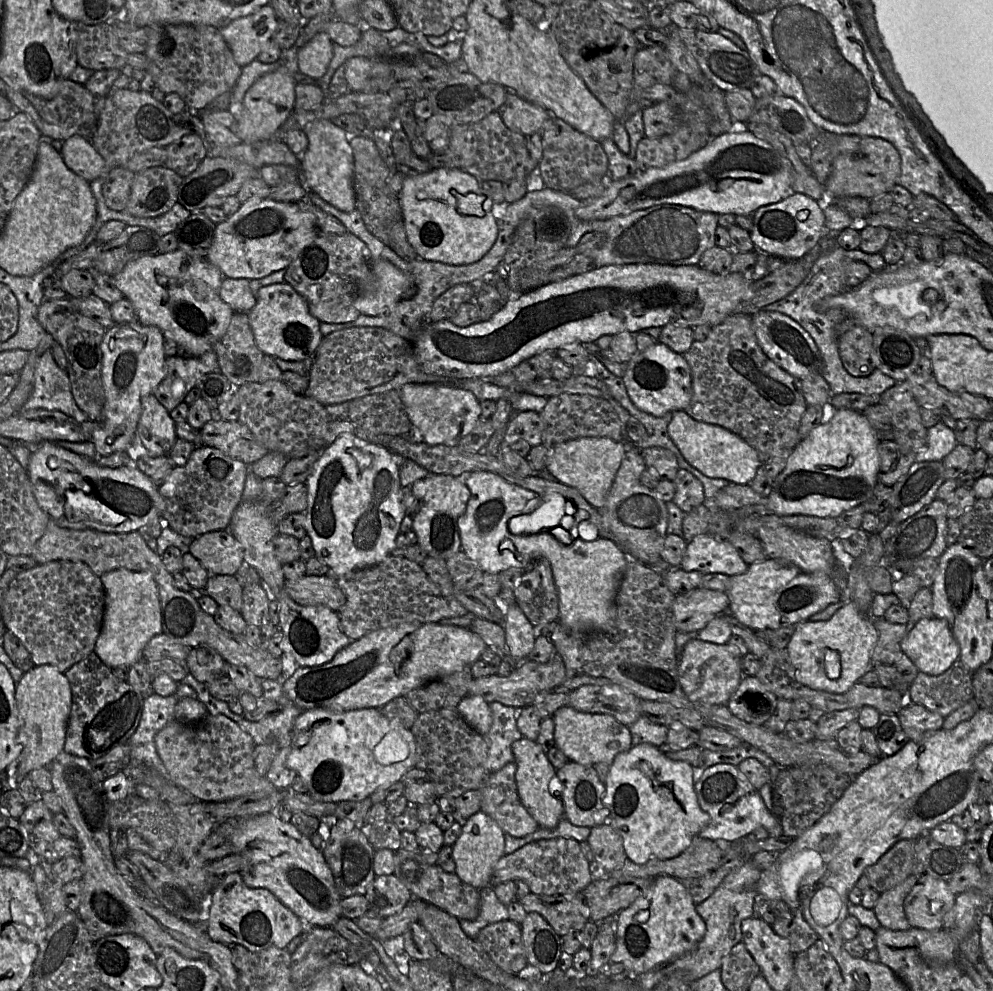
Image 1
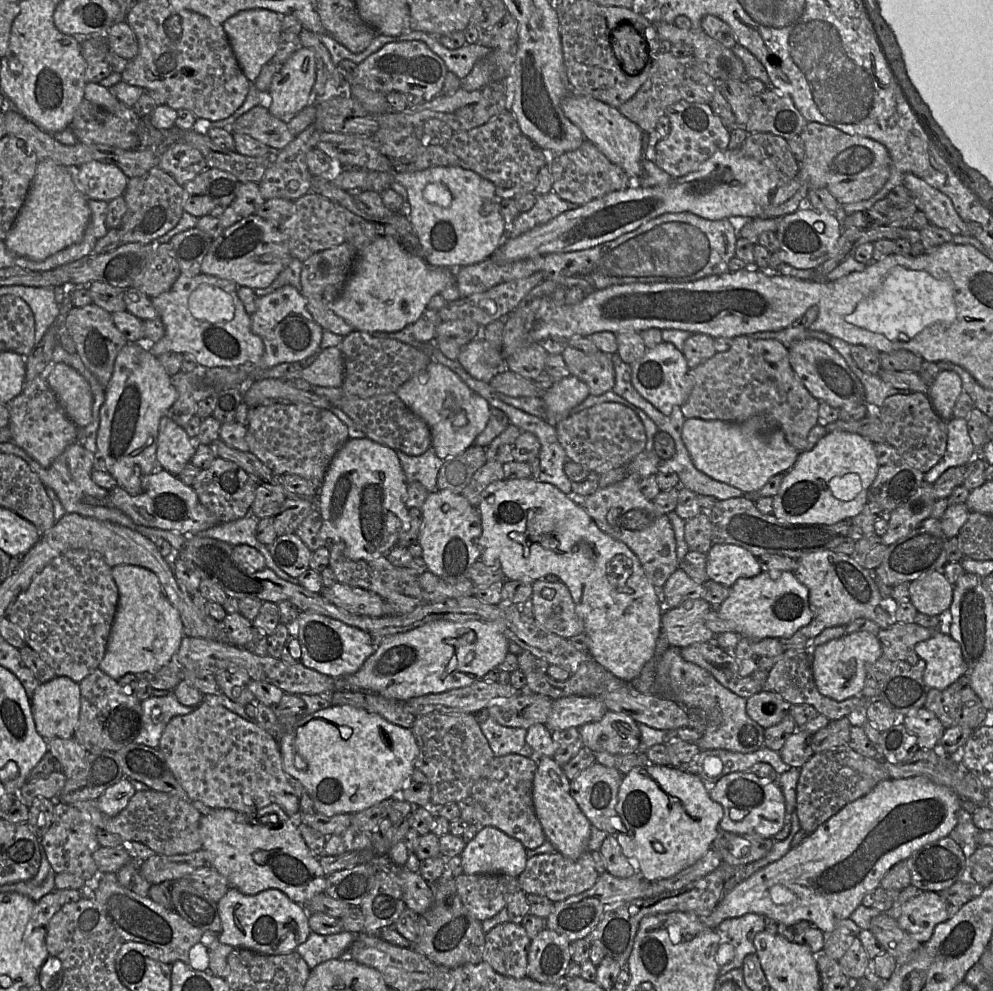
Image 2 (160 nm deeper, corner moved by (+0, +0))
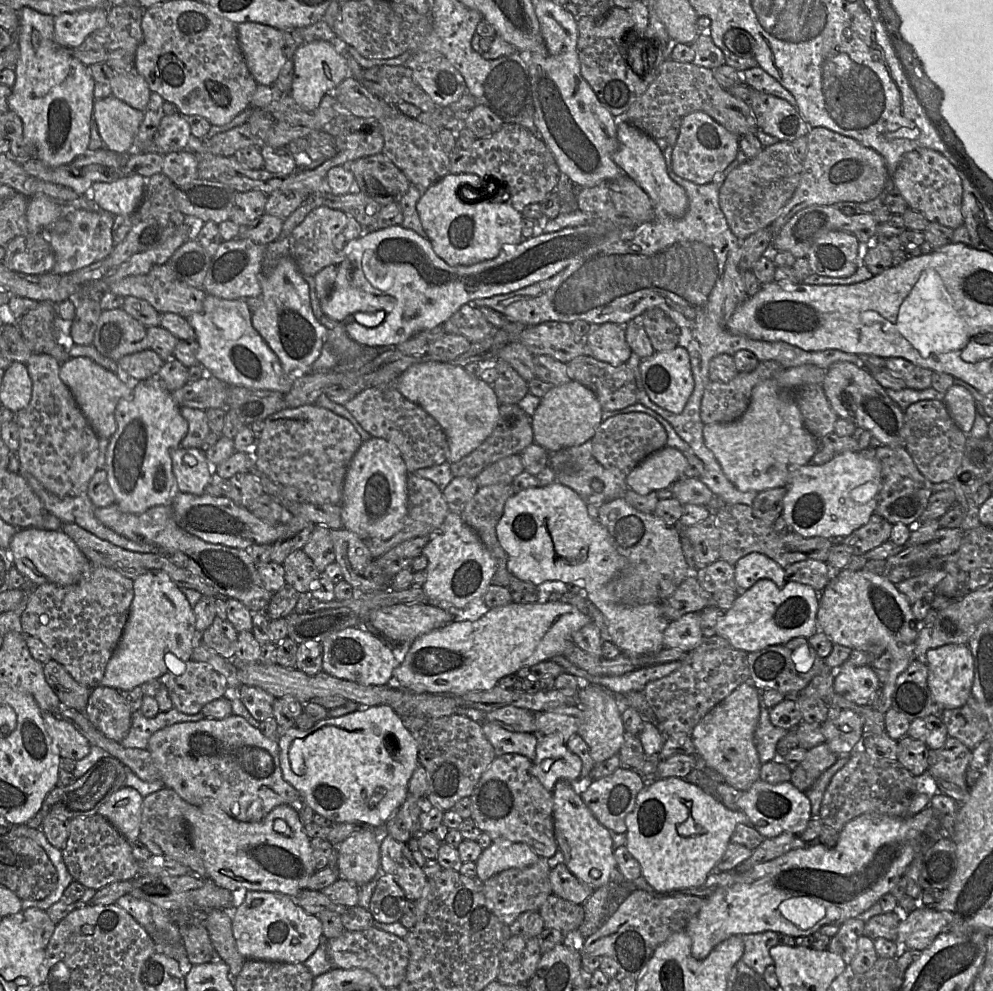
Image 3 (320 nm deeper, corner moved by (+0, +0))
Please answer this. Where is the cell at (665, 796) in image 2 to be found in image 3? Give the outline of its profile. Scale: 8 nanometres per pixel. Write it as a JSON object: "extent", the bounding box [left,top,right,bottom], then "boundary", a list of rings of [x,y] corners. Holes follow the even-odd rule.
{"extent":[625,777,750,893],"boundary":[[[669,777],[651,782],[638,793],[634,809],[625,817],[625,847],[639,862],[641,876],[653,888],[653,893],[670,893],[704,884],[731,843],[738,824],[750,825],[743,812],[728,809],[721,801],[682,778]]]}

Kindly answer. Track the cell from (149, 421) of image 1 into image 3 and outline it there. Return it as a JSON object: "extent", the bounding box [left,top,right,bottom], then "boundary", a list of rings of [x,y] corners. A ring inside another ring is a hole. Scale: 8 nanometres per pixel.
{"extent":[171,446,213,495],"boundary":[[[179,446],[172,450],[171,458],[177,492],[203,495],[213,472],[204,451]]]}

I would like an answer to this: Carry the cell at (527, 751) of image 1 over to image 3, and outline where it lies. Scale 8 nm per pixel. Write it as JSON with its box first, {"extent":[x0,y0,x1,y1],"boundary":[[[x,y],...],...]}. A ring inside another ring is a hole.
{"extent":[552,780,623,890],"boundary":[[[559,780],[552,791],[554,833],[564,864],[582,883],[592,890],[623,881],[619,877],[610,831],[593,816],[570,782]]]}

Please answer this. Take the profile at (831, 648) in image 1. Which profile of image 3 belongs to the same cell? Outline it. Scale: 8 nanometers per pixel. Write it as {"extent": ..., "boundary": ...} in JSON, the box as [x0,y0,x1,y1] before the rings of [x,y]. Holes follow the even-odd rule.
{"extent":[834,666,878,706],"boundary":[[[870,666],[840,667],[835,671],[834,691],[858,705],[872,706],[878,687],[878,678]]]}

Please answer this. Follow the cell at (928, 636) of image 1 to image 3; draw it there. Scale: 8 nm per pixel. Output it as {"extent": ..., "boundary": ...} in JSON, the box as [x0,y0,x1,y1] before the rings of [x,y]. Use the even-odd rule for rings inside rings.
{"extent":[925,644,974,709],"boundary":[[[946,644],[926,652],[925,665],[928,669],[927,684],[931,696],[939,709],[952,709],[963,706],[972,696],[974,680],[974,660],[965,644]]]}

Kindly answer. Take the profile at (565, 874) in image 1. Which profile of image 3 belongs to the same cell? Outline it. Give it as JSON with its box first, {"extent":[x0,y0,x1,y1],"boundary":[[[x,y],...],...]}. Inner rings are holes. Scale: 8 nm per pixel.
{"extent":[549,863,594,905],"boundary":[[[564,863],[551,869],[549,881],[553,895],[574,904],[582,905],[594,891],[577,879]]]}

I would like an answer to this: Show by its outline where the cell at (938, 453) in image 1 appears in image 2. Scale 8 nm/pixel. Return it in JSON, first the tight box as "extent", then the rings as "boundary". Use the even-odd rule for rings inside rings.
{"extent":[924,418,977,484],"boundary":[[[952,418],[947,421],[947,448],[943,458],[924,473],[924,480],[933,484],[949,468],[968,465],[977,455],[967,427],[965,418]]]}

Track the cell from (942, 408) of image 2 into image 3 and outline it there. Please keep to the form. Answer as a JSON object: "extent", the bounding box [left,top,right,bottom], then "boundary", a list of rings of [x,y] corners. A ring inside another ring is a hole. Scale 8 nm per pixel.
{"extent":[942,384,976,434],"boundary":[[[953,384],[942,398],[952,418],[966,434],[971,431],[976,417],[976,400],[963,386]]]}

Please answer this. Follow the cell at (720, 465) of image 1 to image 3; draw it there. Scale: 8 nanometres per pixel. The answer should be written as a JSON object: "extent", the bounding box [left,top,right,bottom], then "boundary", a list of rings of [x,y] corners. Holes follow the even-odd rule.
{"extent":[704,364,825,493],"boundary":[[[812,364],[783,369],[775,377],[764,380],[753,388],[750,404],[741,418],[730,423],[704,425],[705,445],[714,454],[727,479],[739,491],[759,493],[774,488],[787,488],[791,474],[811,463],[820,441],[805,427],[800,409],[788,392],[808,385],[822,385],[825,374],[825,369]]]}

